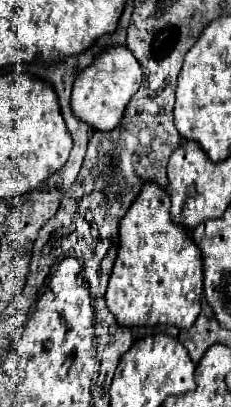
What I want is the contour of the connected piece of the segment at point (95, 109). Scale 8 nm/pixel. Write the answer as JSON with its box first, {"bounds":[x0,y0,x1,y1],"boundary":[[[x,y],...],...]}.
{"bounds":[71,46,143,132],"boundary":[[[113,46],[101,52],[93,60],[93,64],[87,66],[75,78],[75,86],[71,94],[71,110],[75,118],[89,124],[93,130],[101,130],[101,132],[109,132],[117,128],[119,122],[123,120],[123,112],[131,96],[139,90],[141,78],[143,78],[141,66],[127,46]]]}

